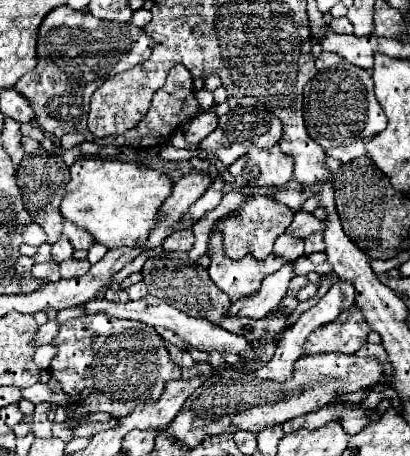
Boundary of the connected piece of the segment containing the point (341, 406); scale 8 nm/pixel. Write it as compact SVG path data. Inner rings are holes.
M331 402L317 412L309 412L305 416L297 416L297 420L289 420L289 424L283 424L283 432L293 434L297 428L315 430L315 428L321 428L329 422L339 422L347 434L355 436L367 424L371 424L379 418L381 418L381 412L377 412L375 408L365 408L363 404Z

